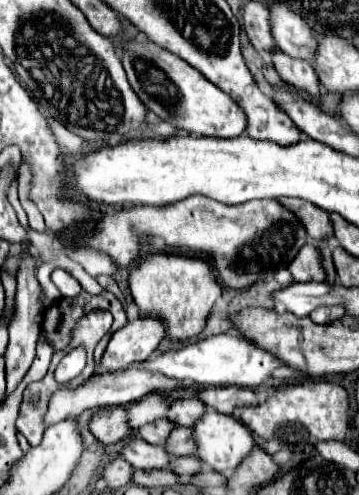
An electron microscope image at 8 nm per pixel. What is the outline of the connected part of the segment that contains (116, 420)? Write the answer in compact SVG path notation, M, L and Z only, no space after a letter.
M105 407L95 413L89 423L91 433L105 445L119 443L131 439L133 427L129 423L129 415L125 407Z

